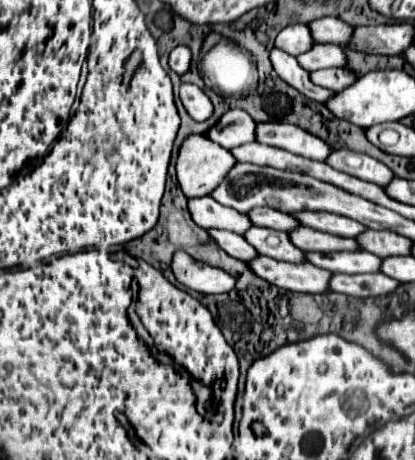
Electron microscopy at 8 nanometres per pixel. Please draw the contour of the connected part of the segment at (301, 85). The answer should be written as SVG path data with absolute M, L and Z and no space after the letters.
M272 49L270 63L272 63L274 71L278 73L278 77L282 77L282 81L286 81L294 89L298 89L304 97L310 97L312 101L324 103L326 99L330 99L334 95L334 91L330 91L330 89L322 89L322 87L314 85L308 77L310 73L306 69L302 69L292 55L282 53L280 49Z

